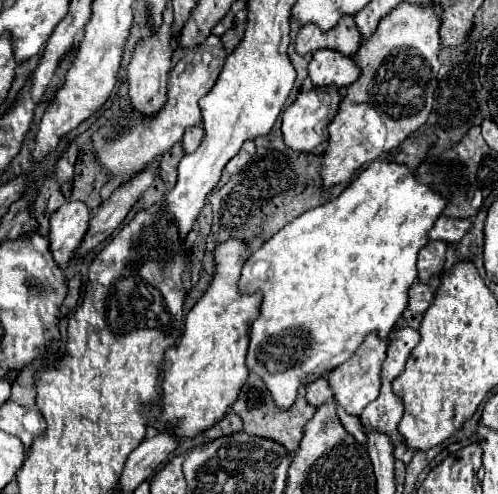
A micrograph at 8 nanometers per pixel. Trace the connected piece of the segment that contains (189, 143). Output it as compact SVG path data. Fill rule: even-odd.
M192 126L192 128L186 128L186 132L184 132L184 136L182 136L182 146L184 146L184 152L186 152L186 154L194 152L194 150L200 146L202 136L204 136L202 126Z

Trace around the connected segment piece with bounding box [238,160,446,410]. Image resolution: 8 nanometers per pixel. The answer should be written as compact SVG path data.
M376 160L372 162L368 168L364 168L358 178L334 200L304 212L302 216L294 218L292 222L288 222L282 230L278 230L270 240L266 240L258 250L254 250L248 260L244 262L240 280L238 280L238 292L240 294L262 294L262 304L260 304L260 314L258 318L252 322L250 326L250 346L248 346L248 358L246 358L246 366L250 372L258 374L262 378L262 382L266 384L266 390L270 392L276 408L286 410L294 404L296 400L296 390L298 386L306 386L322 376L326 376L330 370L334 370L336 366L340 366L342 362L346 362L358 348L358 344L366 338L366 334L376 332L378 336L386 338L388 332L396 326L396 322L402 318L402 312L406 310L406 302L408 302L408 288L410 284L416 280L418 276L418 268L416 268L416 258L422 246L428 244L428 232L434 226L436 218L442 214L442 208L446 208L446 200L432 192L426 184L420 184L412 172L396 162L386 162L386 160Z

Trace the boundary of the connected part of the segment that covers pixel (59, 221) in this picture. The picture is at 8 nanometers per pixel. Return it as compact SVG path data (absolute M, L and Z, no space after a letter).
M66 202L50 216L50 252L60 268L72 260L90 226L90 210L84 202Z

